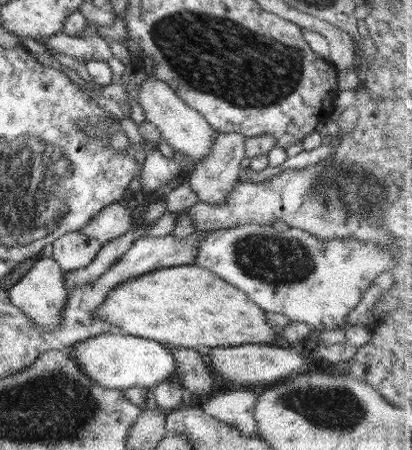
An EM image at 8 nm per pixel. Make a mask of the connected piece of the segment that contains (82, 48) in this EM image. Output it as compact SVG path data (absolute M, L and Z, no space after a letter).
M62 31L47 38L41 38L40 42L49 49L54 49L58 53L65 53L71 58L84 62L91 60L108 62L113 57L108 42L97 34L69 36Z

